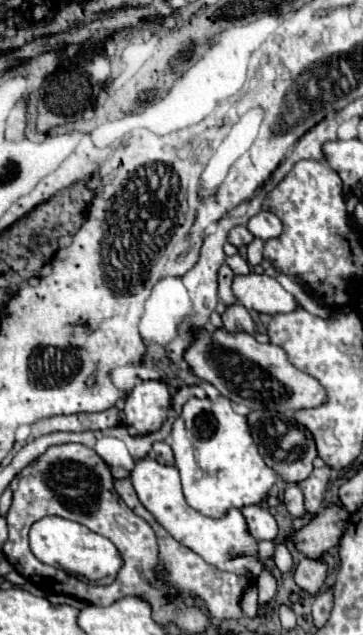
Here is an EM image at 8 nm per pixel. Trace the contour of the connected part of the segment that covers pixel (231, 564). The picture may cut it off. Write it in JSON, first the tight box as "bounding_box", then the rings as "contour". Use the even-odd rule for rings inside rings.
{"bounding_box":[129,455,267,579],"contour":[[[147,455],[143,459],[135,461],[135,467],[129,473],[129,479],[135,487],[135,493],[143,507],[175,537],[179,543],[201,555],[207,563],[223,569],[223,571],[235,571],[239,575],[243,573],[253,573],[257,579],[259,573],[267,567],[257,559],[257,543],[251,537],[247,529],[247,521],[241,515],[239,509],[229,509],[221,519],[207,517],[193,507],[187,505],[183,491],[181,491],[181,481],[179,481],[179,471],[177,467],[171,465],[161,465],[155,457]],[[235,553],[235,557],[231,557]]]}

